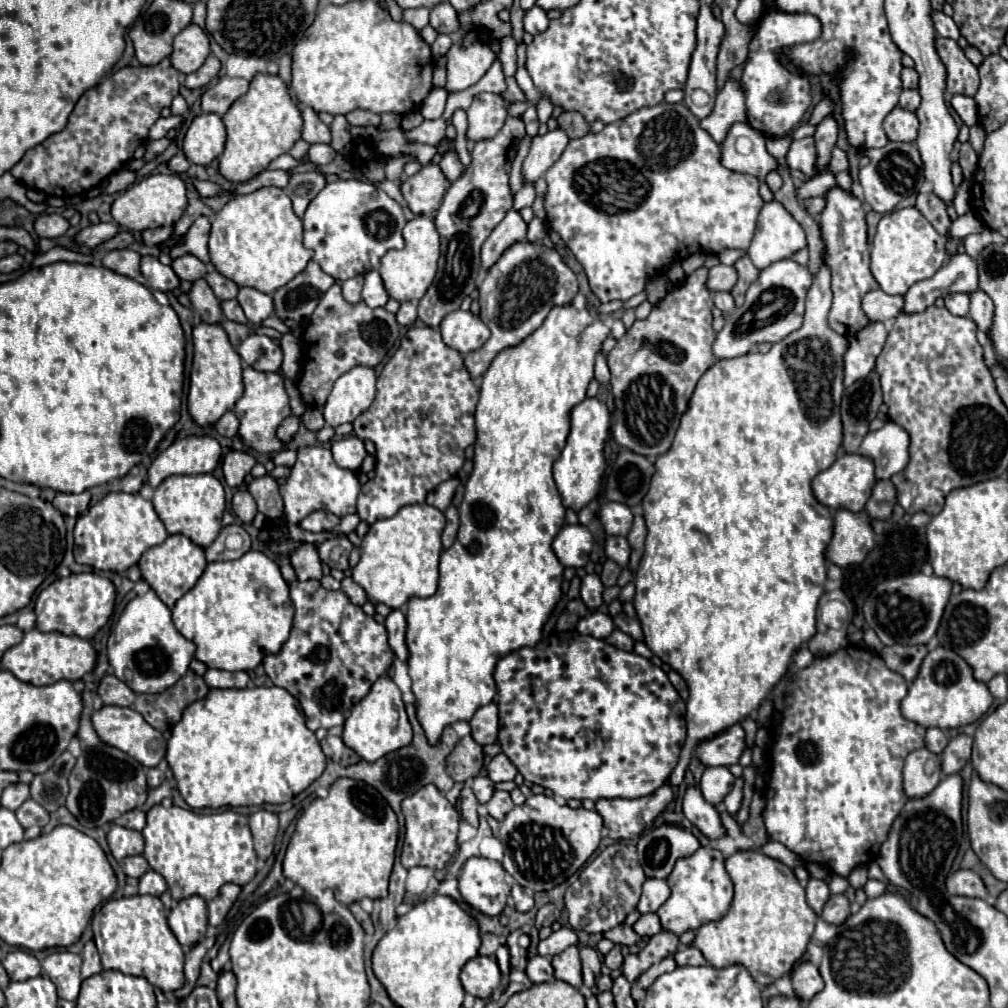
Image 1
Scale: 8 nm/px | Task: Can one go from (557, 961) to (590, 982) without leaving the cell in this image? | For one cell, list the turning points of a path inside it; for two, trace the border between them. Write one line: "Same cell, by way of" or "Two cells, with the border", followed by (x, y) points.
Two cells, with the border (580, 946), (579, 955), (581, 960), (583, 990)

